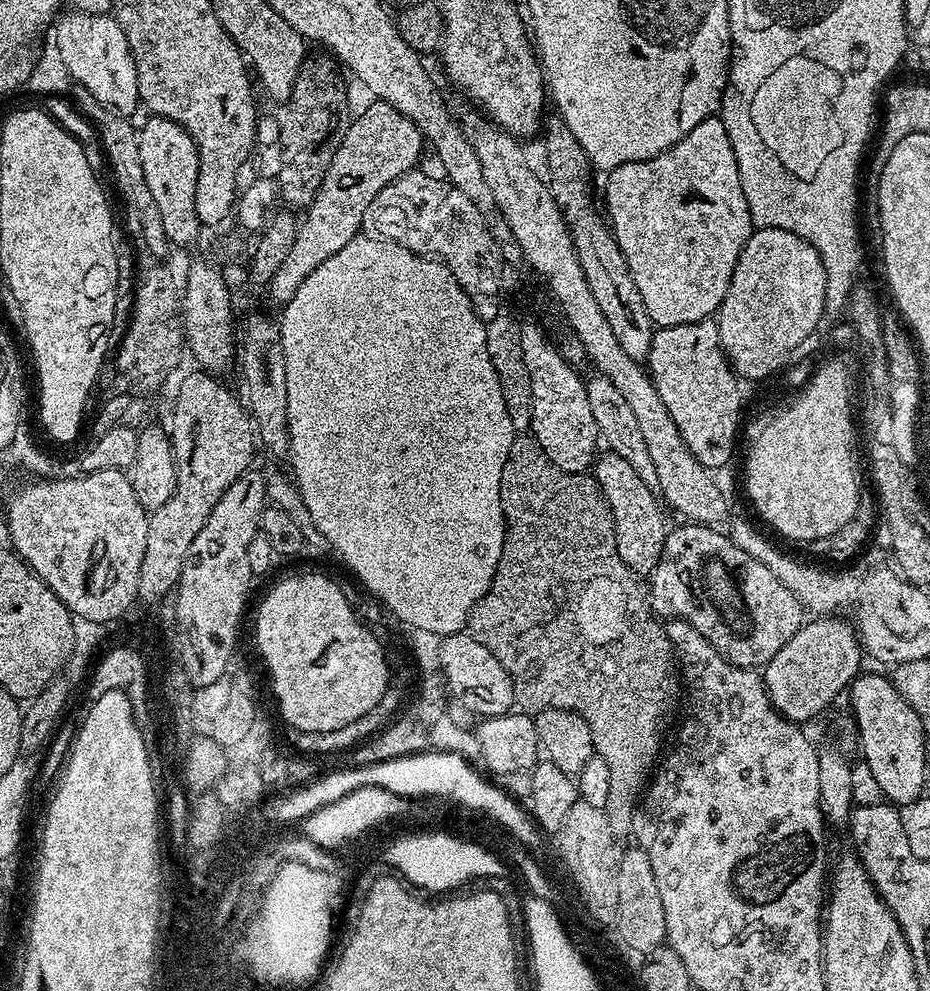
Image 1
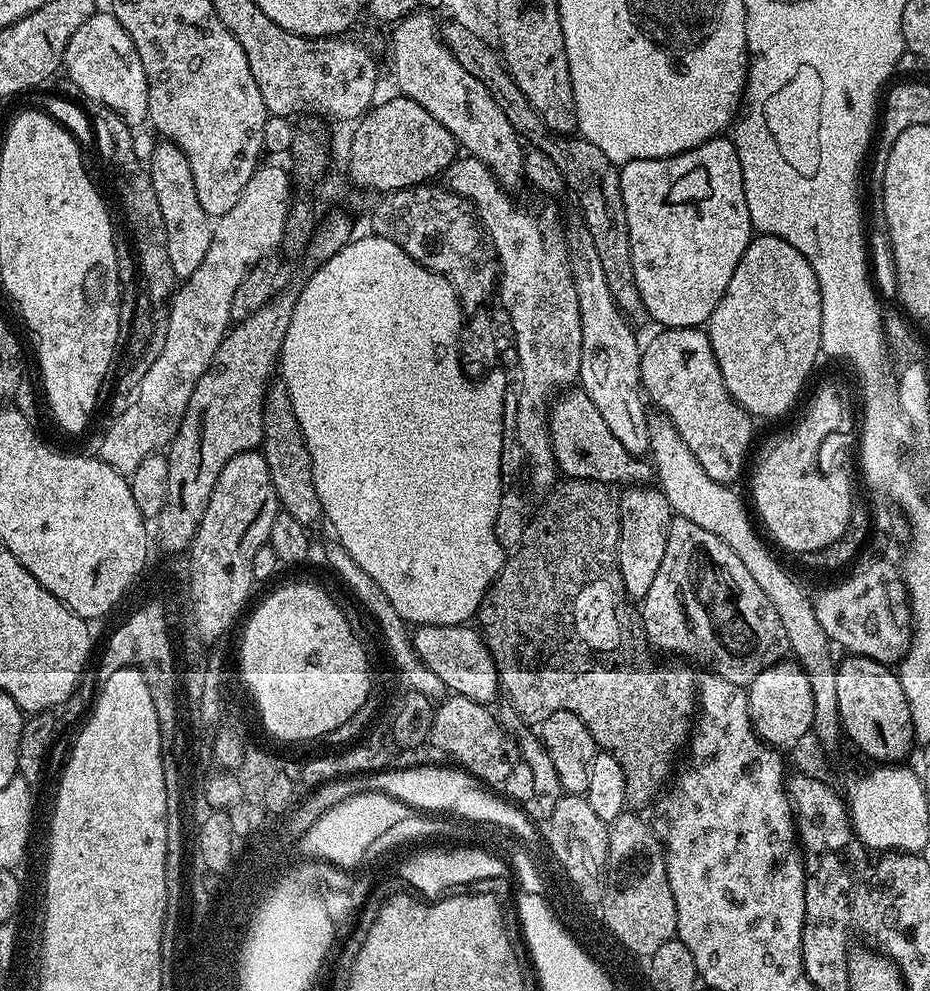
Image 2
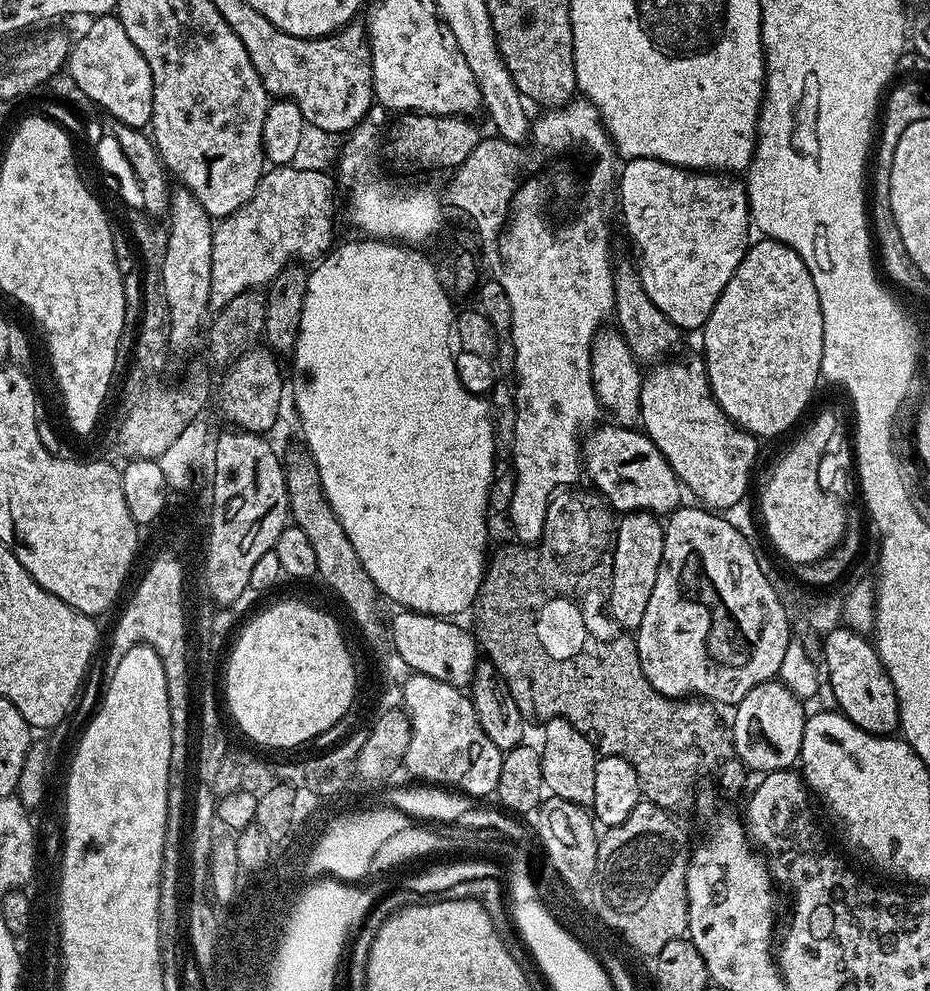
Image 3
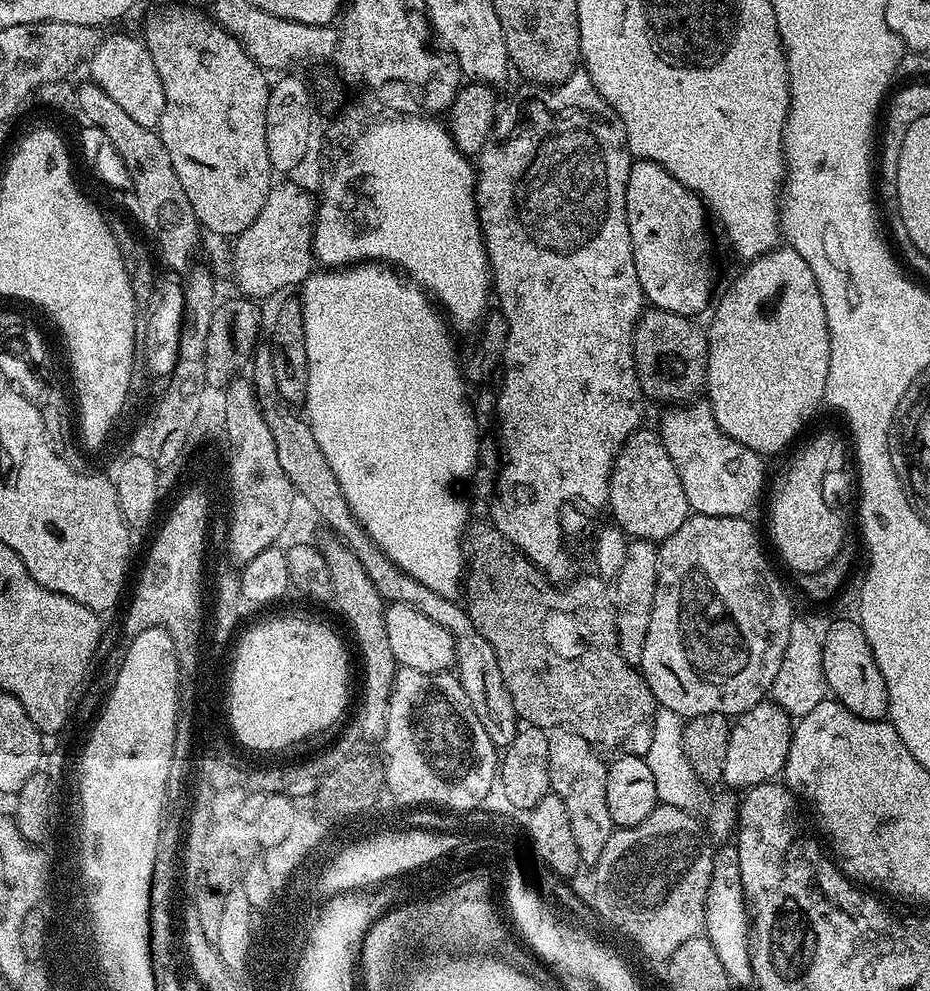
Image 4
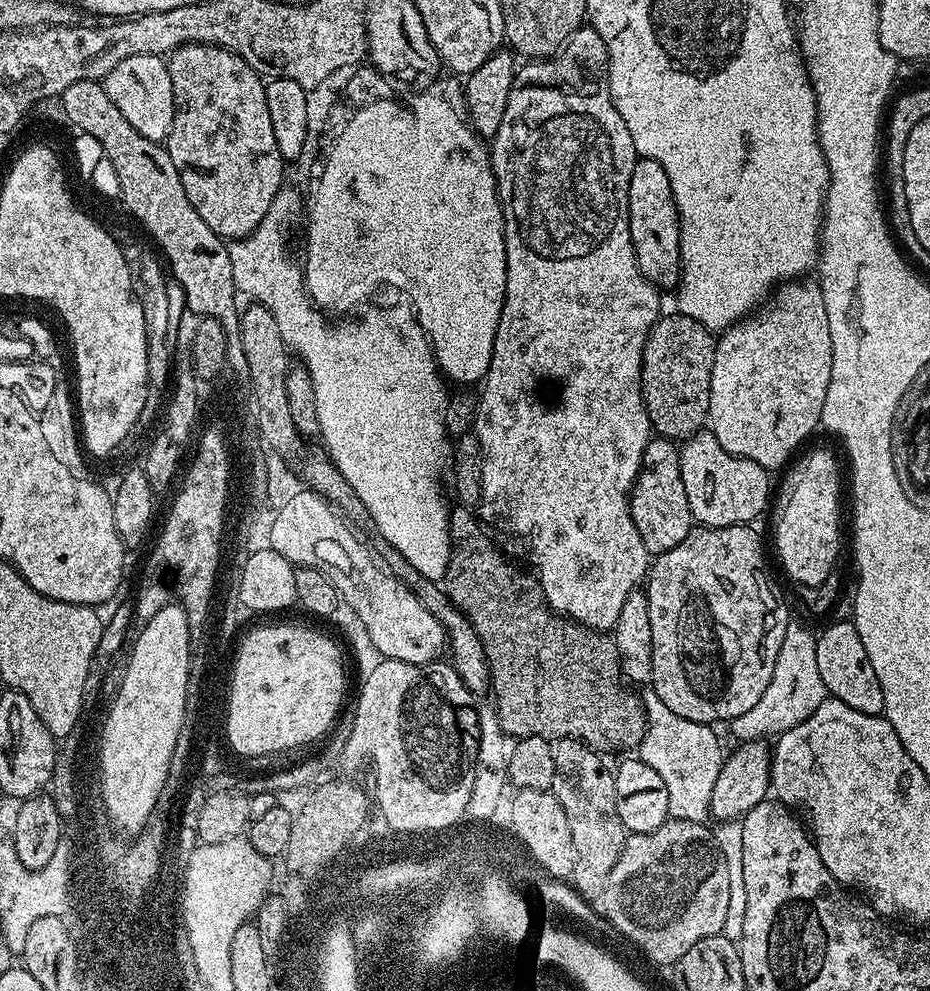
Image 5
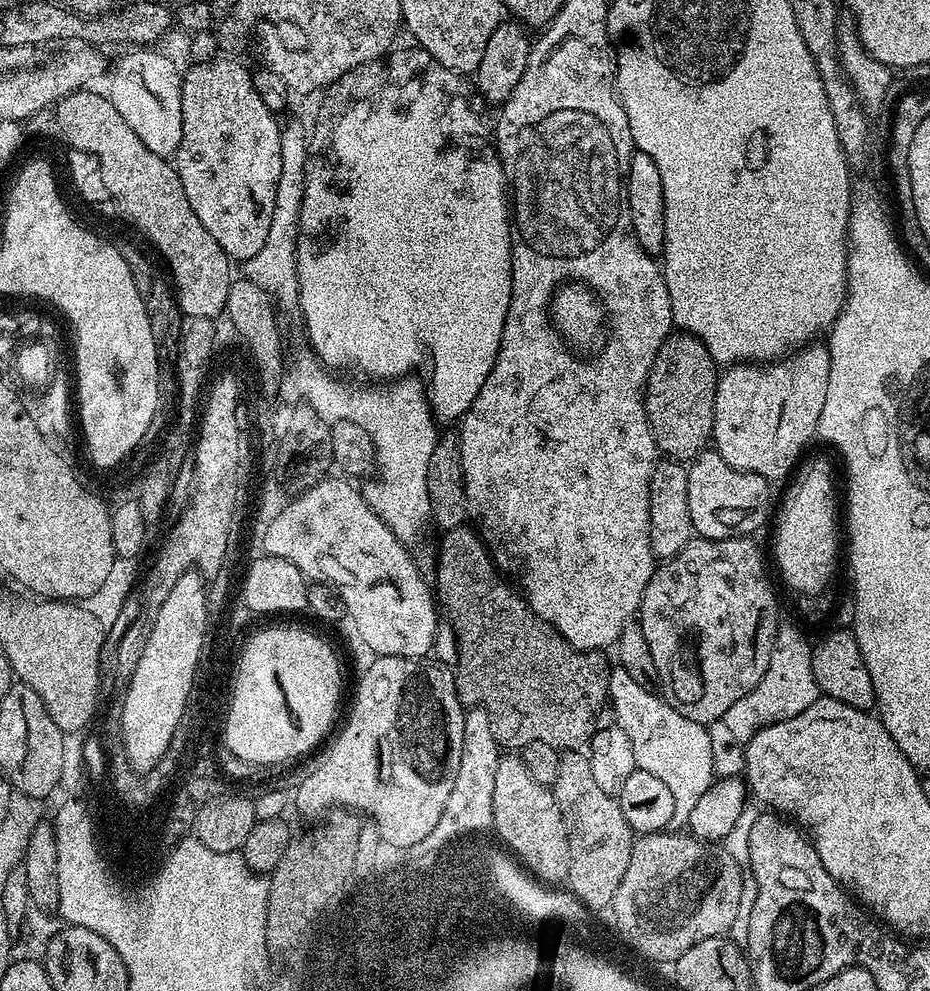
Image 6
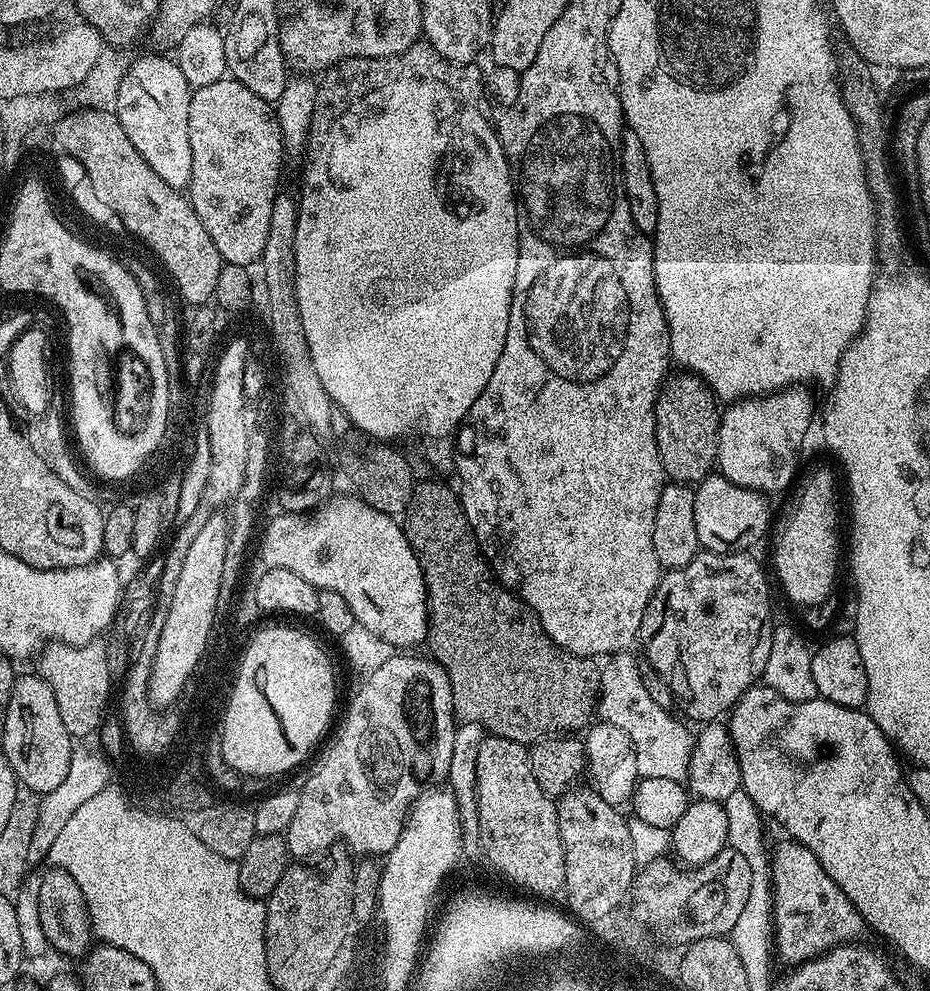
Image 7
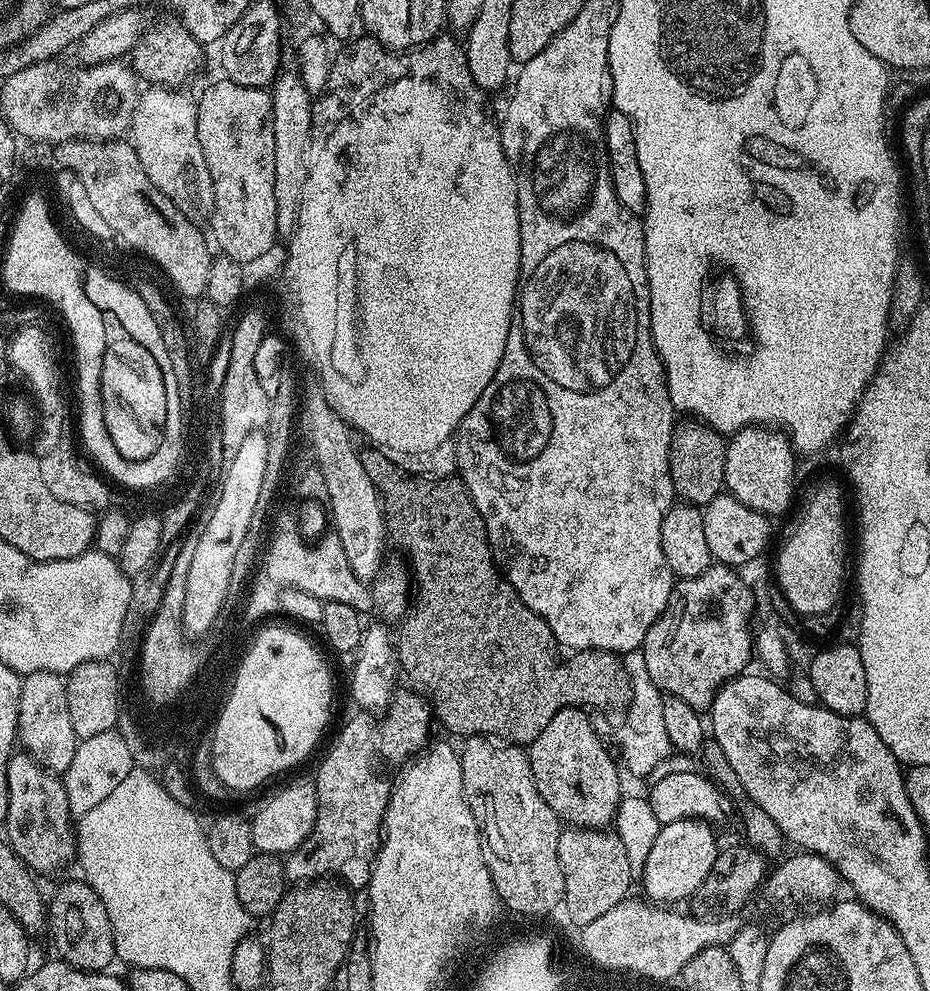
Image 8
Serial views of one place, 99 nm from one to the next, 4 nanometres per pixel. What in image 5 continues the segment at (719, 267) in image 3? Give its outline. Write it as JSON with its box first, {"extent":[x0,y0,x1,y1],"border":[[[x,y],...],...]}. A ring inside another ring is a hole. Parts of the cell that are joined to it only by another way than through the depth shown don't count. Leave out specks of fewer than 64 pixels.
{"extent":[628,159,680,289],"border":[[[637,159],[634,174],[630,174],[630,190],[628,191],[628,217],[630,218],[630,238],[634,242],[634,254],[638,258],[638,266],[649,282],[657,289],[675,289],[680,283],[680,211],[670,190],[670,178],[666,178],[666,170],[653,160]]]}

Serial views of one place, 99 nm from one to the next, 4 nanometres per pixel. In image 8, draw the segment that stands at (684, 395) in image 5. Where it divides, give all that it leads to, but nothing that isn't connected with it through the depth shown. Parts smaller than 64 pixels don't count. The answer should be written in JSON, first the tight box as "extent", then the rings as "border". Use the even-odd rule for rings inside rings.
{"extent":[670,420,728,506],"border":[[[698,420],[679,423],[672,433],[670,452],[671,482],[677,497],[685,503],[703,506],[725,491],[728,440]],[[684,422],[684,424],[683,424]]]}

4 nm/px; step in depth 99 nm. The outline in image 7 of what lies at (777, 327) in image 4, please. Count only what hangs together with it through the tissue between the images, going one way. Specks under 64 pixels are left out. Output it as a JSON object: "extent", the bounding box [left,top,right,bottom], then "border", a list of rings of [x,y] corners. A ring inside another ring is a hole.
{"extent":[716,386,816,494],"border":[[[793,386],[782,388],[778,392],[769,392],[766,396],[750,396],[729,403],[720,417],[720,437],[716,455],[719,475],[738,486],[765,494],[780,492],[783,488],[791,489],[798,476],[796,463],[800,460],[800,447],[808,436],[808,427],[812,424],[812,411],[816,408],[808,390],[804,386]]]}

